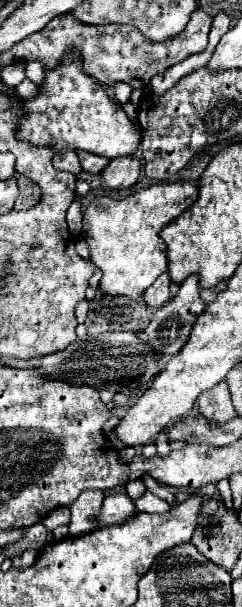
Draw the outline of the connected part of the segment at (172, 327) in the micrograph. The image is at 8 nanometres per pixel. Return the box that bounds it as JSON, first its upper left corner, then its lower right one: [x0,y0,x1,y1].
[143,275,205,355]

